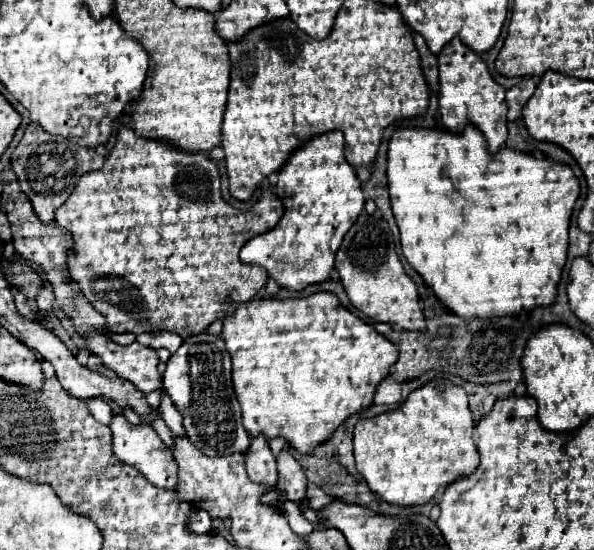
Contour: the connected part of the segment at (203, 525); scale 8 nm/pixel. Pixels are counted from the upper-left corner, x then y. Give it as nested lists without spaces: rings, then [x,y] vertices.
[[[190,510],[190,516],[188,516],[188,528],[190,532],[194,534],[206,534],[210,532],[210,522],[212,518],[208,516],[208,512],[200,512],[200,510]]]

